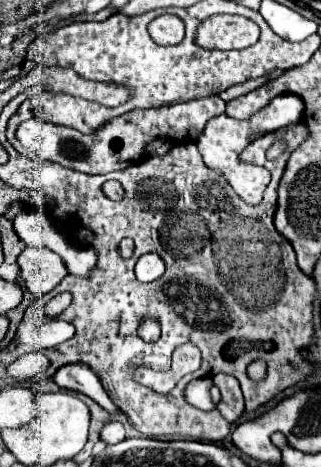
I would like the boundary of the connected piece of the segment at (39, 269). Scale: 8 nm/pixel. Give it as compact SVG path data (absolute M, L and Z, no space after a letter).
M25 247L17 259L21 269L21 277L27 283L27 289L35 295L35 291L51 291L61 279L69 273L65 261L47 247Z

